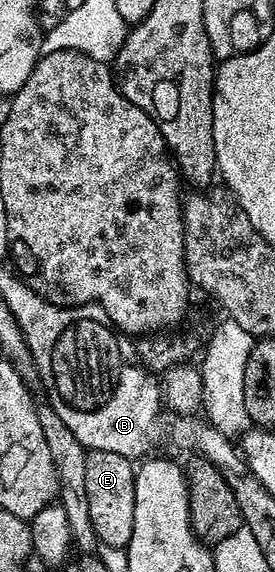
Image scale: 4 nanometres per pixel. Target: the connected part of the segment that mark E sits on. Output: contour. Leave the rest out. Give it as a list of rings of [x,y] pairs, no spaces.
[[[92,450],[85,460],[85,491],[88,496],[89,518],[100,543],[111,550],[126,551],[133,536],[135,472],[132,459],[117,456],[117,452]]]

